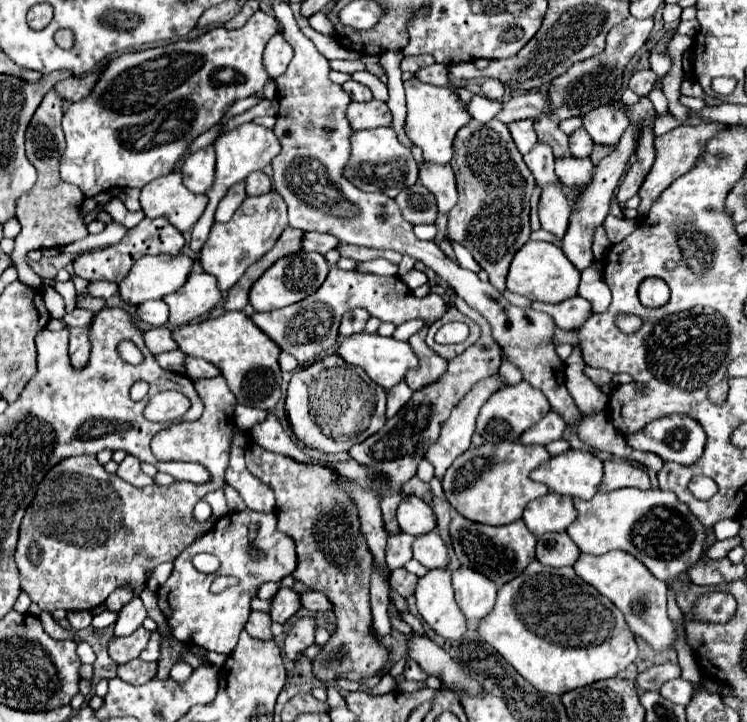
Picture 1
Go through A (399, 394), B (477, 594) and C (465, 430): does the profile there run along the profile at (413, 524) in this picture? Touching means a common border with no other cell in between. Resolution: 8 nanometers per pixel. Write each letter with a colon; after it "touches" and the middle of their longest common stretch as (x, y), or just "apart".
A: apart
B: apart
C: apart

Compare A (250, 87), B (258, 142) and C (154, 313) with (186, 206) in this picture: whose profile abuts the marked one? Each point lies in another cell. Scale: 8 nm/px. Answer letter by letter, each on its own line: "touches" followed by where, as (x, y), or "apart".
A: touches (155, 178)
B: touches (204, 210)
C: apart

